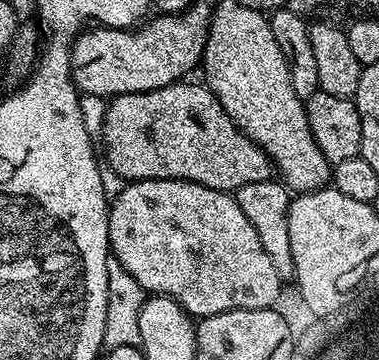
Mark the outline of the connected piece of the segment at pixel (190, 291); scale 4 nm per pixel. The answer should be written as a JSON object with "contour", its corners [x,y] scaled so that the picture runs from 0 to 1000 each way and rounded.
{"contour":[[[470,494],[377,500],[322,514],[319,531],[288,567],[288,689],[296,714],[309,717],[314,733],[325,744],[335,744],[335,756],[346,756],[346,767],[356,767],[356,778],[367,778],[367,789],[385,811],[404,822],[462,831],[512,886],[554,883],[612,861],[704,861],[734,847],[728,839],[731,825],[741,817],[747,778],[736,767],[736,756],[726,756],[726,733],[715,733],[715,711],[704,711],[694,678],[683,678],[683,644],[673,644],[662,611],[652,611],[652,600],[641,600],[641,578],[631,578],[625,553],[612,536],[546,522],[522,506],[475,506]]]}

